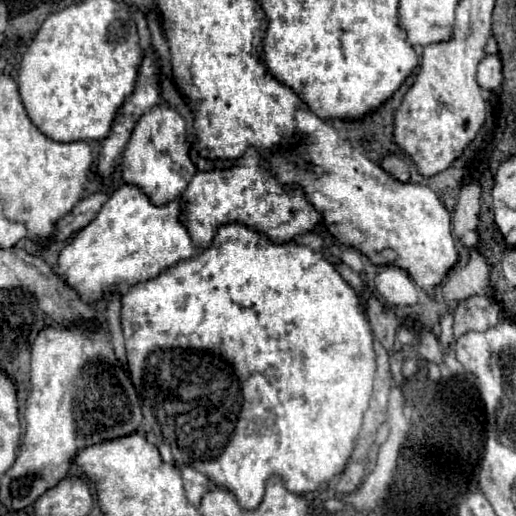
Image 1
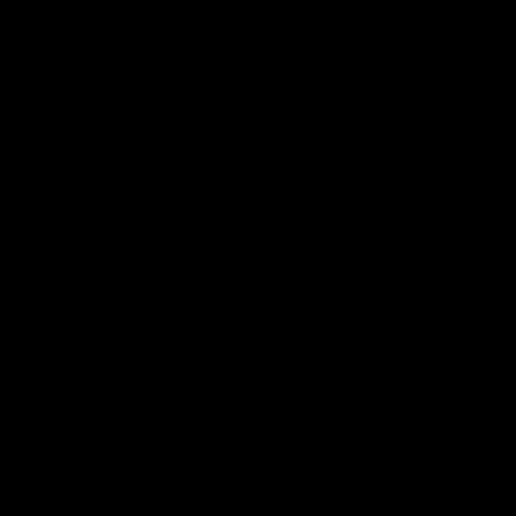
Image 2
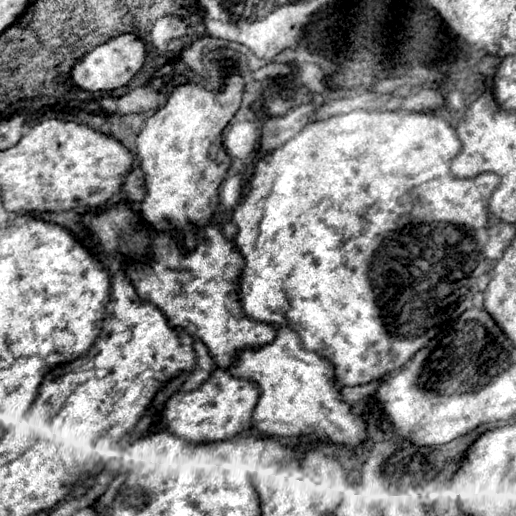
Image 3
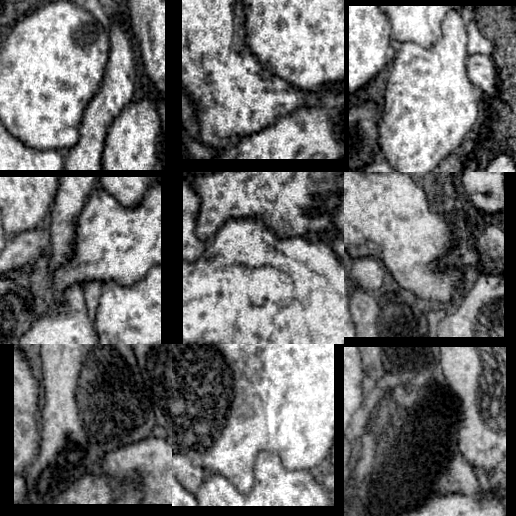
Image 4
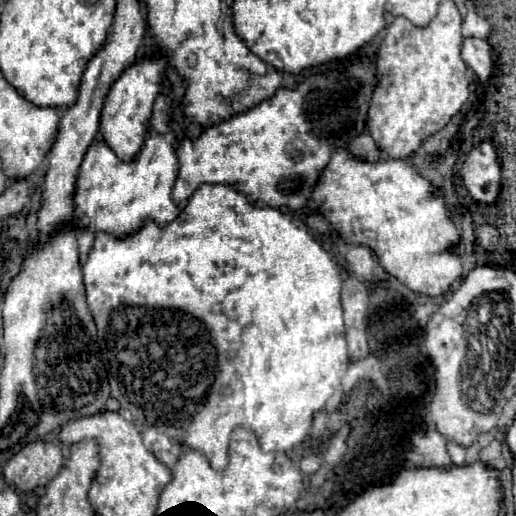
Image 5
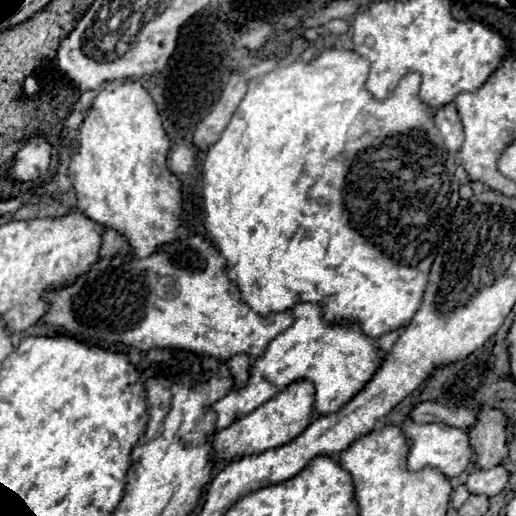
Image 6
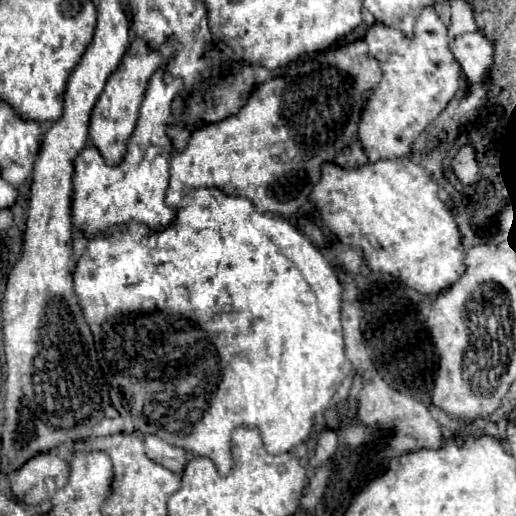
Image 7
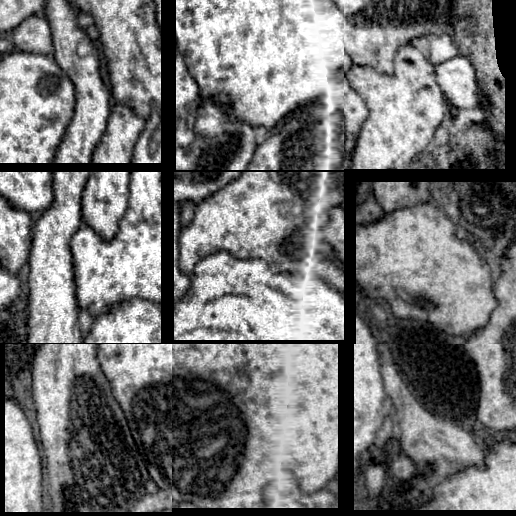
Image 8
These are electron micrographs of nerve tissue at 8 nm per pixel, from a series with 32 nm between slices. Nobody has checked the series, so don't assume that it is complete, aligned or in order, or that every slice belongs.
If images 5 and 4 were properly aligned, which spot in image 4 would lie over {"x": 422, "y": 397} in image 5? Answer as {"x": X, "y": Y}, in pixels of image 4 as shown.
{"x": 441, "y": 417}

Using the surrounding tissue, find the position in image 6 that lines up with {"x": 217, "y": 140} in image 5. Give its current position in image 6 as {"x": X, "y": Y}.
{"x": 226, "y": 342}

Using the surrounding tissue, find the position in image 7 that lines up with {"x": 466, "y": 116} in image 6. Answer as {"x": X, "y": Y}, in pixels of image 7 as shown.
{"x": 159, "y": 473}

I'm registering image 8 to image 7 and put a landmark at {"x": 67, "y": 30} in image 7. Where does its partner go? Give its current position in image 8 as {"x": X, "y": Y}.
{"x": 47, "y": 109}

